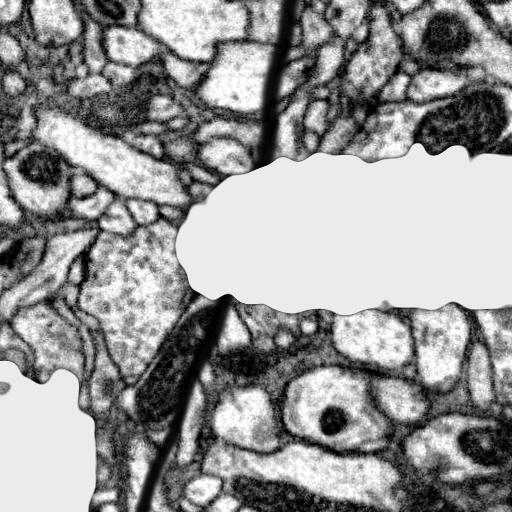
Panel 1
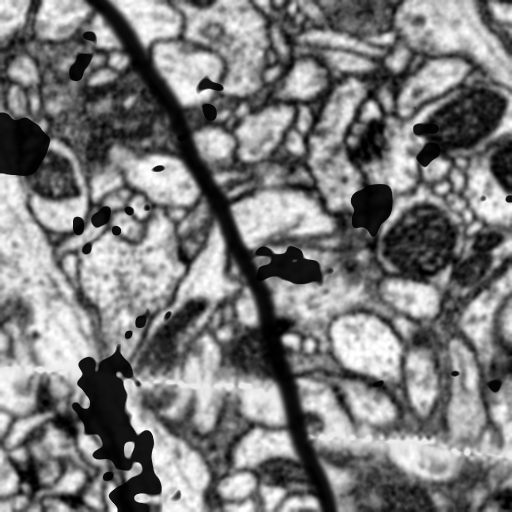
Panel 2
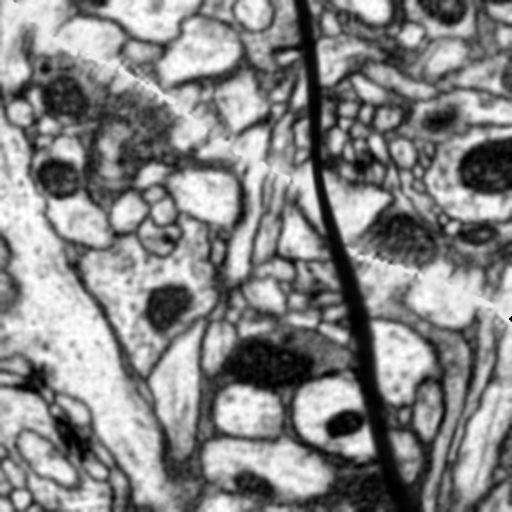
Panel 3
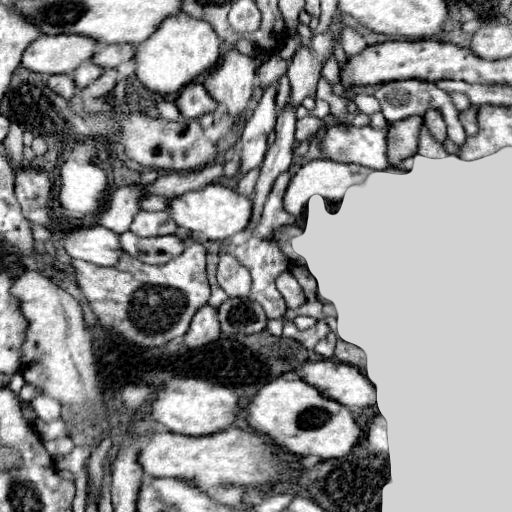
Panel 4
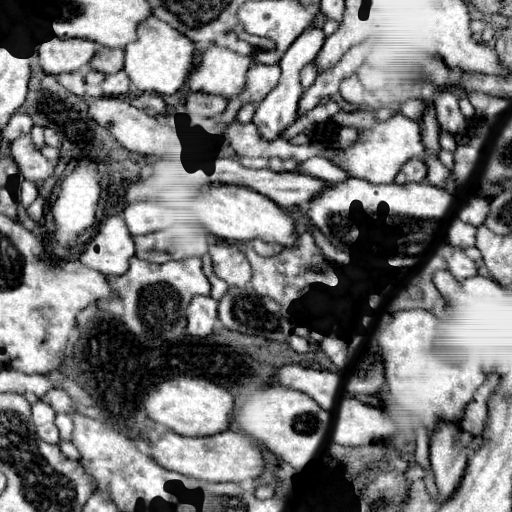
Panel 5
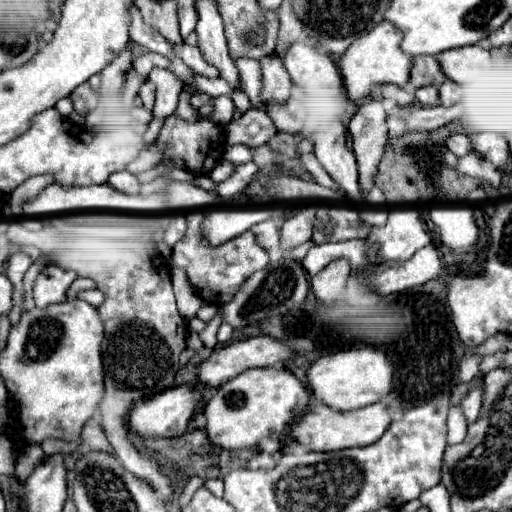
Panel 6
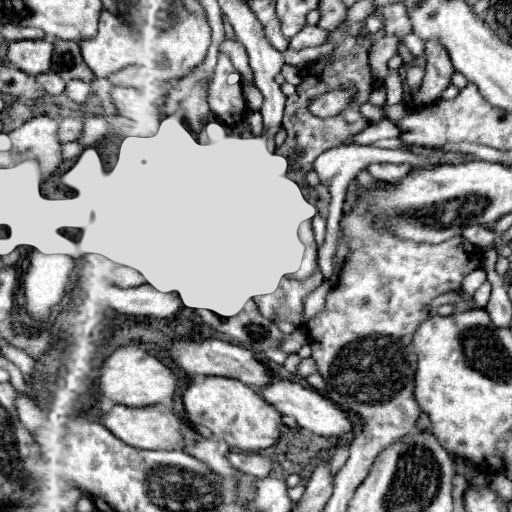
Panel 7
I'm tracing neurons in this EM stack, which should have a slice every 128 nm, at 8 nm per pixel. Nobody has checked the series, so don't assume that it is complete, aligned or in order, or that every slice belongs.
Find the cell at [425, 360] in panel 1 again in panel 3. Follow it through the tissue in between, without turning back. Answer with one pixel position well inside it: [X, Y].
[428, 412]

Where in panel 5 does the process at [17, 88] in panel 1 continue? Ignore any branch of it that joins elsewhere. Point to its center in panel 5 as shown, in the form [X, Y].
[19, 124]

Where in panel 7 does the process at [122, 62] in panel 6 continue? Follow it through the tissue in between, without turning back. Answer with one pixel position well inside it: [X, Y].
[395, 18]

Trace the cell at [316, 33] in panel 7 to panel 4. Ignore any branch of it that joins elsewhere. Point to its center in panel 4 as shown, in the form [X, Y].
[285, 89]

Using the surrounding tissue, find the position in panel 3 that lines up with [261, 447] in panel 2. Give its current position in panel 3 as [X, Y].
[253, 465]

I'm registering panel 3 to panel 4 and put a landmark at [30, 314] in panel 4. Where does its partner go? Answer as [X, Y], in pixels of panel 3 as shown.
[51, 328]

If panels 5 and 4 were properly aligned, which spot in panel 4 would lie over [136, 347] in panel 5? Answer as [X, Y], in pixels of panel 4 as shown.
[130, 338]

